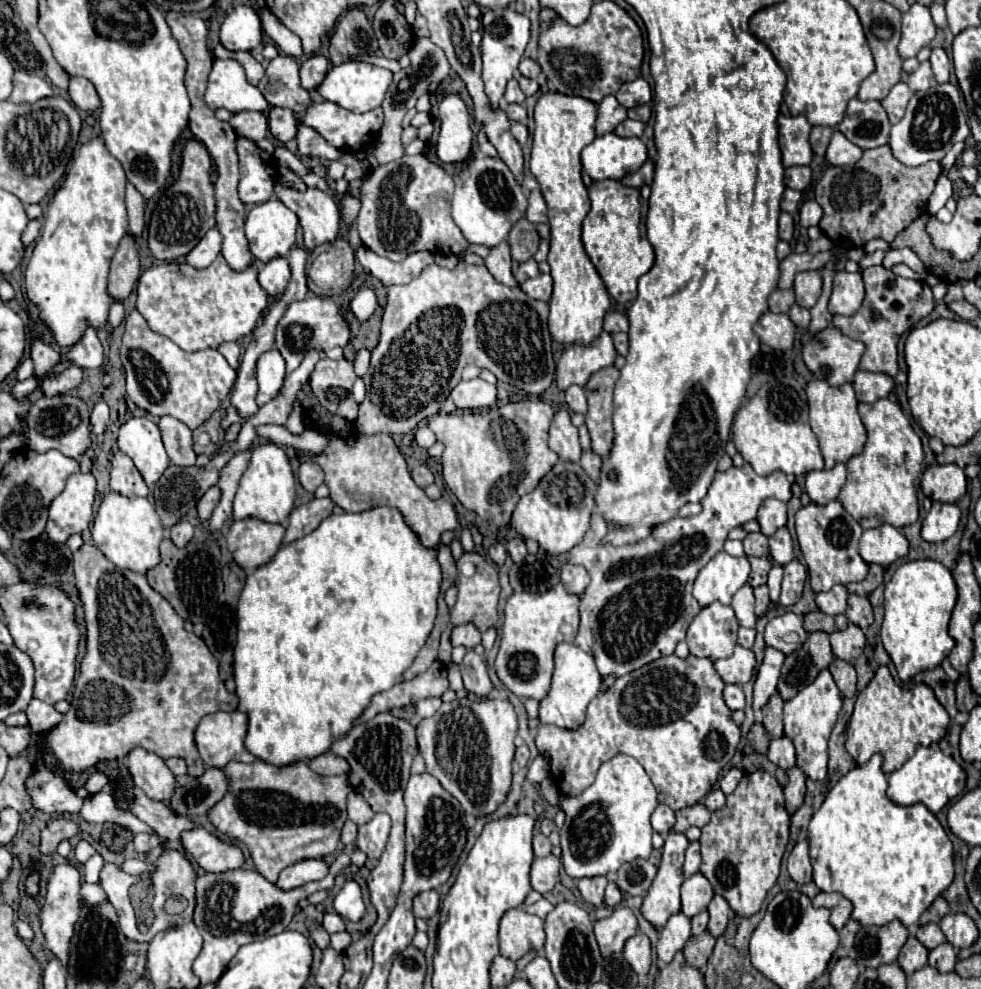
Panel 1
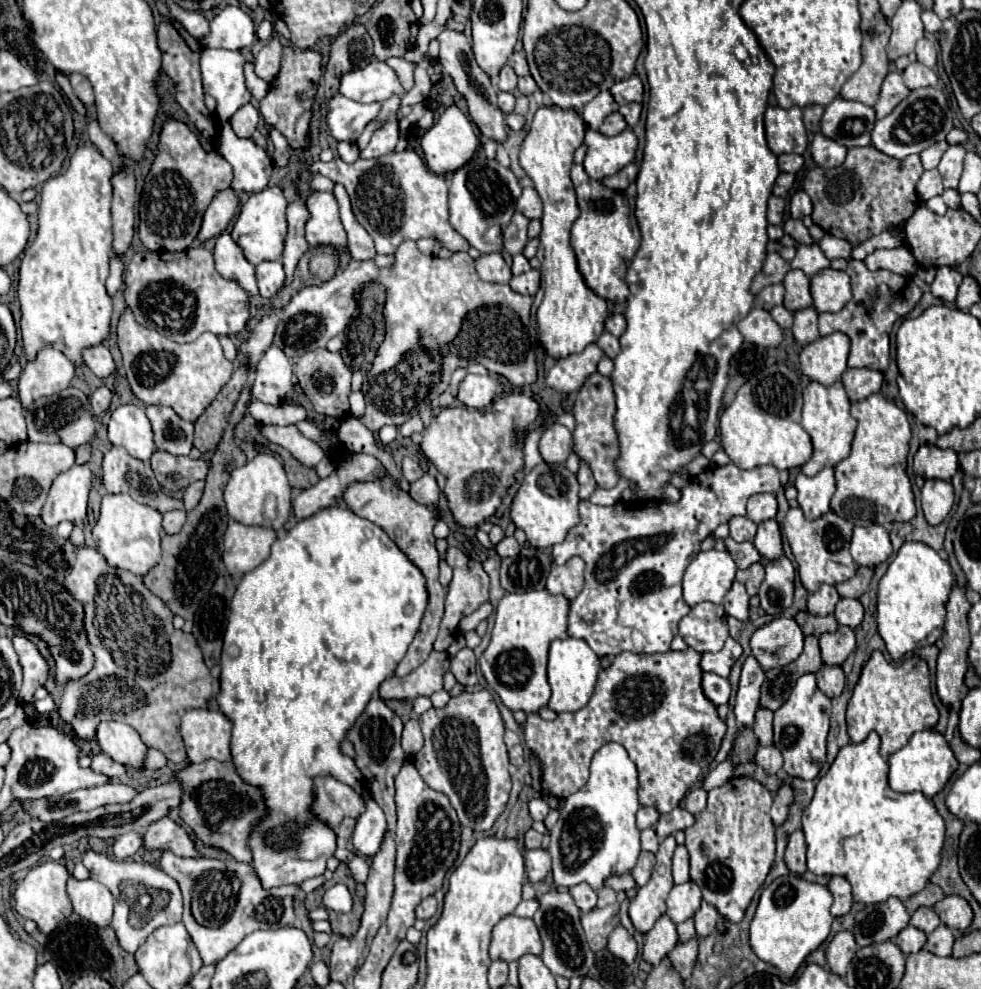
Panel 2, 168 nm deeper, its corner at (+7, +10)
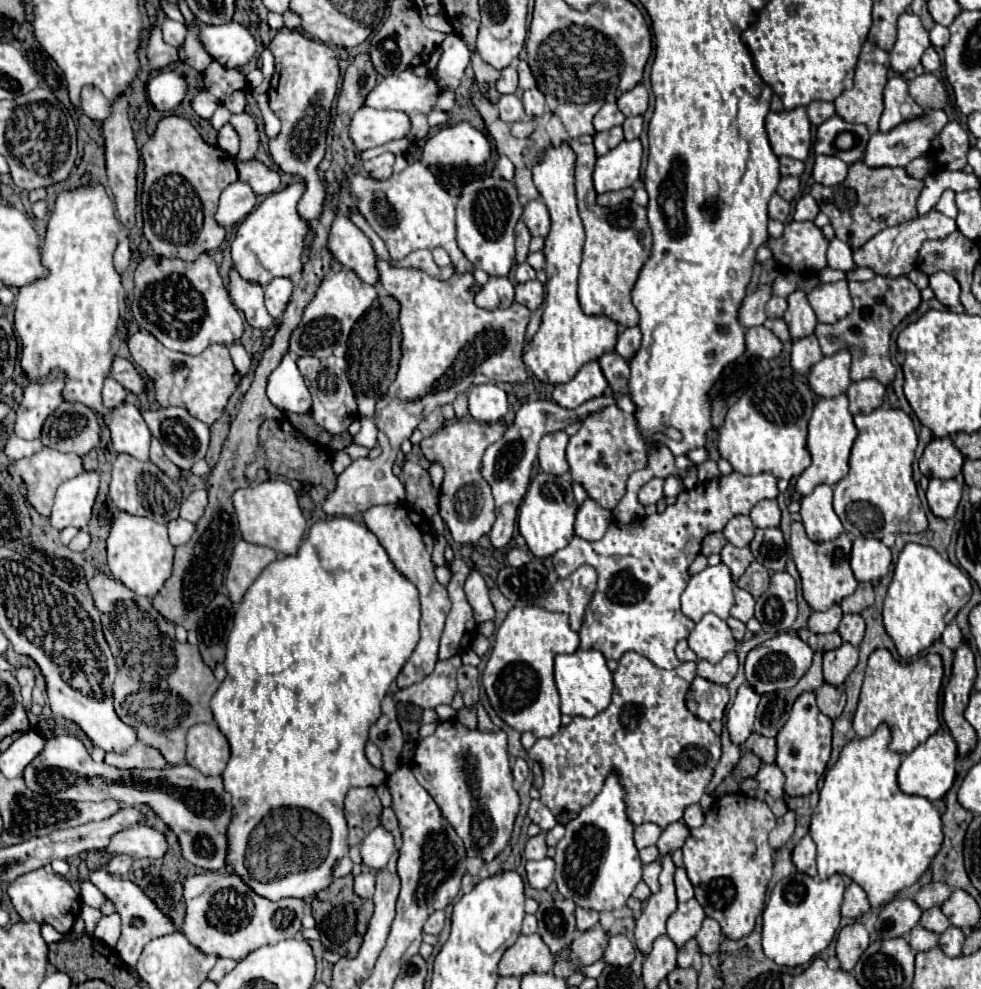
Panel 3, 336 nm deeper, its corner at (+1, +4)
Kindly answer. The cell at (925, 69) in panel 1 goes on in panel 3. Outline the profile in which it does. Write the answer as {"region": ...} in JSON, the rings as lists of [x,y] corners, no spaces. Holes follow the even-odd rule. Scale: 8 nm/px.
{"region":[[[925,72],[909,82],[909,94],[921,108],[945,108],[947,90],[939,78],[931,72]]]}

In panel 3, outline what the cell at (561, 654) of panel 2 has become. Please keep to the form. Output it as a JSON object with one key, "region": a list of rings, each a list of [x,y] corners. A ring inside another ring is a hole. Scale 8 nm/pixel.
{"region":[[[577,650],[573,654],[559,654],[554,660],[554,680],[561,694],[561,712],[567,716],[591,718],[605,710],[611,702],[613,678],[603,654],[597,650]]]}

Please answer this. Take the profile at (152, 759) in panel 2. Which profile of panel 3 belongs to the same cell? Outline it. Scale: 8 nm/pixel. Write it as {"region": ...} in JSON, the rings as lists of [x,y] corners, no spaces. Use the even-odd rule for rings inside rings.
{"region":[[[137,742],[135,746],[131,746],[123,756],[117,754],[105,754],[105,762],[109,766],[117,766],[123,770],[131,770],[131,768],[165,768],[167,762],[163,762],[163,756],[159,754],[159,750],[145,746],[141,742]]]}

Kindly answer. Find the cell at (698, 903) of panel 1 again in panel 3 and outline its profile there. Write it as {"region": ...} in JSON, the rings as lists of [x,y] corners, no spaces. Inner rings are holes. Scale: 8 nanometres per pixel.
{"region":[[[691,898],[689,902],[679,902],[677,910],[667,920],[667,934],[681,948],[689,938],[697,934],[703,920],[705,912],[695,898]]]}

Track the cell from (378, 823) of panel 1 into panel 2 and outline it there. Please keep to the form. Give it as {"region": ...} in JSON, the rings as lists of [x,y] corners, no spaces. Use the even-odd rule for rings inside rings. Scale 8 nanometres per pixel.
{"region":[[[375,800],[367,802],[367,810],[359,816],[355,832],[353,832],[353,846],[359,856],[375,856],[381,840],[387,832],[387,822],[383,810],[377,806]]]}

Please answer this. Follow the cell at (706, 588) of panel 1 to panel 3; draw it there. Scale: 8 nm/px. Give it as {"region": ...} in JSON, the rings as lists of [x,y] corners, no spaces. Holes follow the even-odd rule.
{"region":[[[723,562],[707,566],[703,572],[691,576],[685,588],[681,596],[683,614],[693,622],[699,622],[707,612],[727,620],[733,606],[733,588],[735,582],[731,578],[731,570]]]}

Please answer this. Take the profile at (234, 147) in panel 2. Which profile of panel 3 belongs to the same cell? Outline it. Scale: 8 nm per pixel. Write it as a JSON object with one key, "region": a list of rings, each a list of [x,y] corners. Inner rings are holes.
{"region":[[[235,158],[235,166],[239,172],[239,180],[249,182],[249,186],[255,194],[267,196],[279,188],[279,174],[275,170],[267,168],[261,160],[257,160],[257,158],[237,160]]]}

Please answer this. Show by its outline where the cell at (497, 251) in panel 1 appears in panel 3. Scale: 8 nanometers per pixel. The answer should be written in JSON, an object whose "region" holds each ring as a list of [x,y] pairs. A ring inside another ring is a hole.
{"region":[[[489,278],[489,282],[483,286],[483,290],[475,296],[475,304],[487,310],[505,308],[513,302],[513,288],[515,284],[505,278]]]}

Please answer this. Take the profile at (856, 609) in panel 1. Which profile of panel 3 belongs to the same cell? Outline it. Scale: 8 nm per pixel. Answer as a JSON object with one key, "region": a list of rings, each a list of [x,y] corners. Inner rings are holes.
{"region":[[[845,614],[841,620],[841,626],[839,626],[839,634],[845,642],[859,646],[859,642],[863,640],[863,634],[865,634],[865,620],[861,618],[861,614]]]}

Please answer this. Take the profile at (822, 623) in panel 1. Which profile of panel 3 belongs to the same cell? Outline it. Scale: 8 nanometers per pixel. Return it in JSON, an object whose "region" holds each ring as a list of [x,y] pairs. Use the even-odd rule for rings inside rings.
{"region":[[[801,628],[797,632],[797,636],[807,642],[813,650],[819,650],[819,652],[825,652],[825,650],[833,650],[833,648],[839,648],[843,644],[839,632],[833,632],[833,634],[813,634],[809,628]]]}

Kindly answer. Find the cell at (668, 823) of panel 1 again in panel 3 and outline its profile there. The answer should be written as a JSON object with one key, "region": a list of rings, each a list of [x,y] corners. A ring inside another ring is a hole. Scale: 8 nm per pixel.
{"region":[[[645,822],[645,824],[639,824],[635,828],[635,844],[637,848],[645,848],[645,846],[651,846],[657,842],[657,838],[661,836],[661,828],[653,822]]]}

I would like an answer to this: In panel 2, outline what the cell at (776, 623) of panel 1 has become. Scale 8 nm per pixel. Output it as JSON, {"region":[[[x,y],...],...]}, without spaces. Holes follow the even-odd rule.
{"region":[[[775,618],[751,636],[751,656],[765,672],[787,666],[803,652],[803,638],[793,618]]]}

